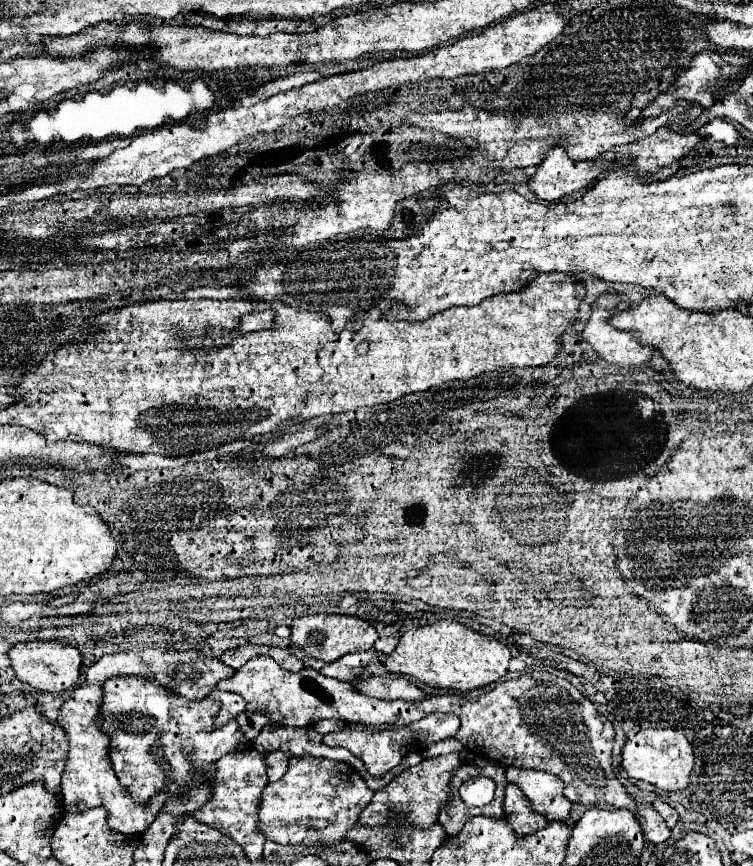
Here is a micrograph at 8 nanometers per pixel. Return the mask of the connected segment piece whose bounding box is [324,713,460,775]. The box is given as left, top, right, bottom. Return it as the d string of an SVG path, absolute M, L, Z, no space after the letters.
M436 713L436 715L424 717L424 719L416 721L416 723L410 723L406 727L388 727L386 731L380 731L380 733L372 733L368 729L360 731L358 727L352 725L352 727L346 727L346 729L342 729L338 733L324 735L324 743L328 747L344 747L344 749L348 749L354 757L358 757L366 765L370 775L384 775L402 761L404 753L418 751L418 749L424 751L424 749L428 749L430 745L434 745L434 743L438 743L442 739L454 737L454 733L458 729L460 729L460 719L456 715L452 715L452 713L446 713L446 715Z

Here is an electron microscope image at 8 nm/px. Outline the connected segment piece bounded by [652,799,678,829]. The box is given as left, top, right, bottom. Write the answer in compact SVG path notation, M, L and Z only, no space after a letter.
M656 799L652 805L654 805L654 809L664 817L666 825L672 829L672 827L676 825L676 821L678 821L678 813L676 813L676 809L674 809L674 807L670 807L668 803L664 803L662 799Z

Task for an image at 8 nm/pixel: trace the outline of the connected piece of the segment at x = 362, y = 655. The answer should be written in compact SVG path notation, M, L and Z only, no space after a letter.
M370 649L370 651L356 651L356 653L350 653L350 655L344 655L332 663L326 663L320 673L326 675L326 677L334 677L338 681L352 681L356 677L362 675L364 667L378 659L380 653L376 649Z

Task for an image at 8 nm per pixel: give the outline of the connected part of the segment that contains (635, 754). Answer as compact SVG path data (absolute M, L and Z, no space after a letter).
M642 729L628 739L630 753L622 749L622 769L630 779L640 779L664 791L680 791L690 783L694 769L694 751L688 737L678 729Z

